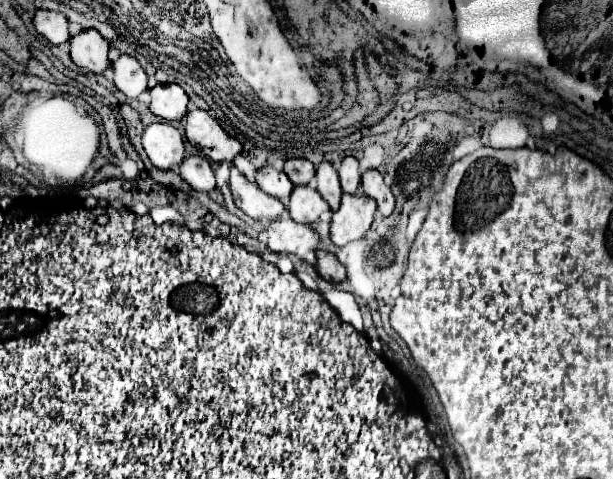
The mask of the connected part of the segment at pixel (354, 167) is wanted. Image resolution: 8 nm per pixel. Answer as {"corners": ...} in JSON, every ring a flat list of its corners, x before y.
{"corners":[[353,156,343,158,341,166,339,166,339,180,341,180,341,188,347,194,355,194,359,190,361,184,361,174,359,174,359,162]]}

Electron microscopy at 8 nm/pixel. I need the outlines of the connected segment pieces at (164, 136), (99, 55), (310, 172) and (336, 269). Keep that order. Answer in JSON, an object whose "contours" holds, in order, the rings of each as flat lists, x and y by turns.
{"contours":[[[169,122,149,124,141,136,141,144,151,164,159,170,177,170,179,162,185,158,183,138]],[[93,28,81,30,69,40,69,56,79,68,103,74,109,68,109,42]],[[291,158,285,162,283,172,289,176,289,180,297,186,297,184,309,184,311,178,315,176,315,166,305,160,305,158]],[[317,250,315,252,315,258,317,258,317,264,315,264,315,270,317,274,323,278,323,280,345,280,345,268,341,266,341,262,335,258,335,254,331,252,323,252,323,250]]]}

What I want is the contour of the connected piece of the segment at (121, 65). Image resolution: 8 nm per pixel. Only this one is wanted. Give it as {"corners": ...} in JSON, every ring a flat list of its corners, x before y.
{"corners":[[119,56,111,62,113,70,113,84,129,98,137,98,139,94,147,92,147,74,139,66,139,62,133,56]]}

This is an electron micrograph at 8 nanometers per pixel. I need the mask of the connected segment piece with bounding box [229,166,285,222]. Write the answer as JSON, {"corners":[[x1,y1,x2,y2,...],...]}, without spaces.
{"corners":[[231,166,229,188,231,188,231,194,233,194,235,206,255,220,271,222,271,220,279,218,285,210,285,206,277,198,263,194,259,190,259,186,249,182,235,166]]}

